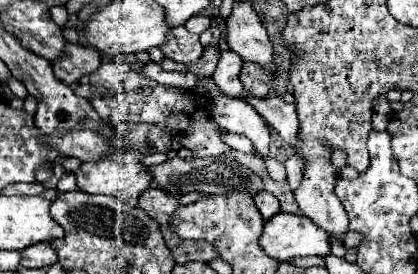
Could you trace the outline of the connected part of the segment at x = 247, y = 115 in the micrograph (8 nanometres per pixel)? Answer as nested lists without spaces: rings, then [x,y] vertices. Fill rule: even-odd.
[[[219,97],[209,101],[209,113],[221,129],[245,135],[253,141],[255,149],[263,157],[269,155],[269,127],[263,117],[259,117],[259,113],[247,105],[247,101],[235,97]]]

